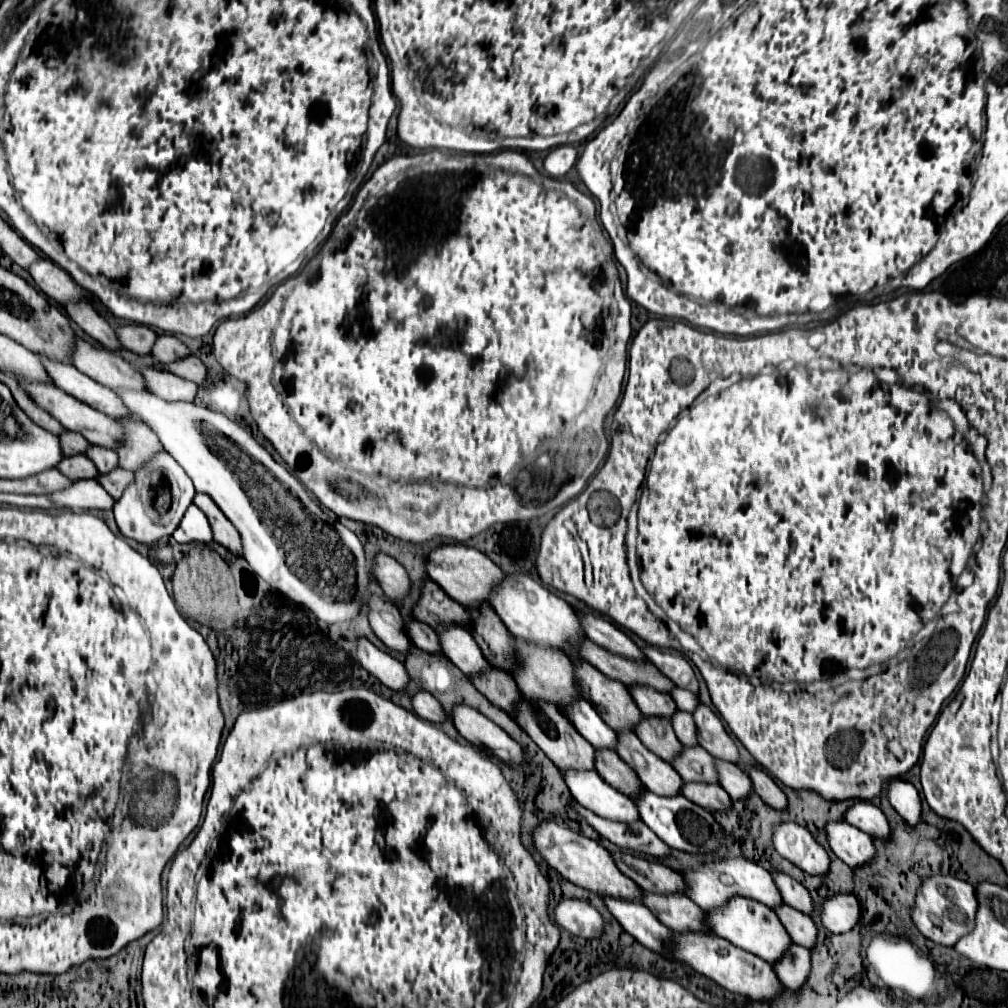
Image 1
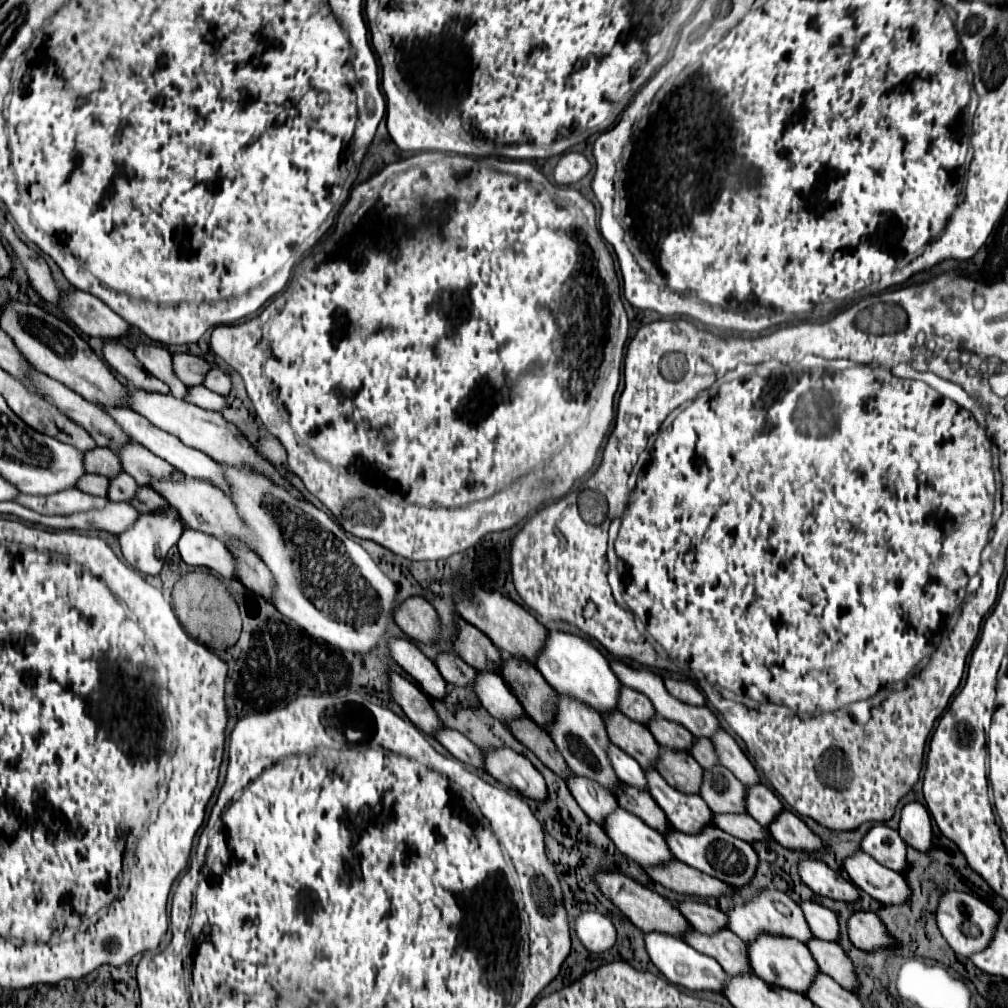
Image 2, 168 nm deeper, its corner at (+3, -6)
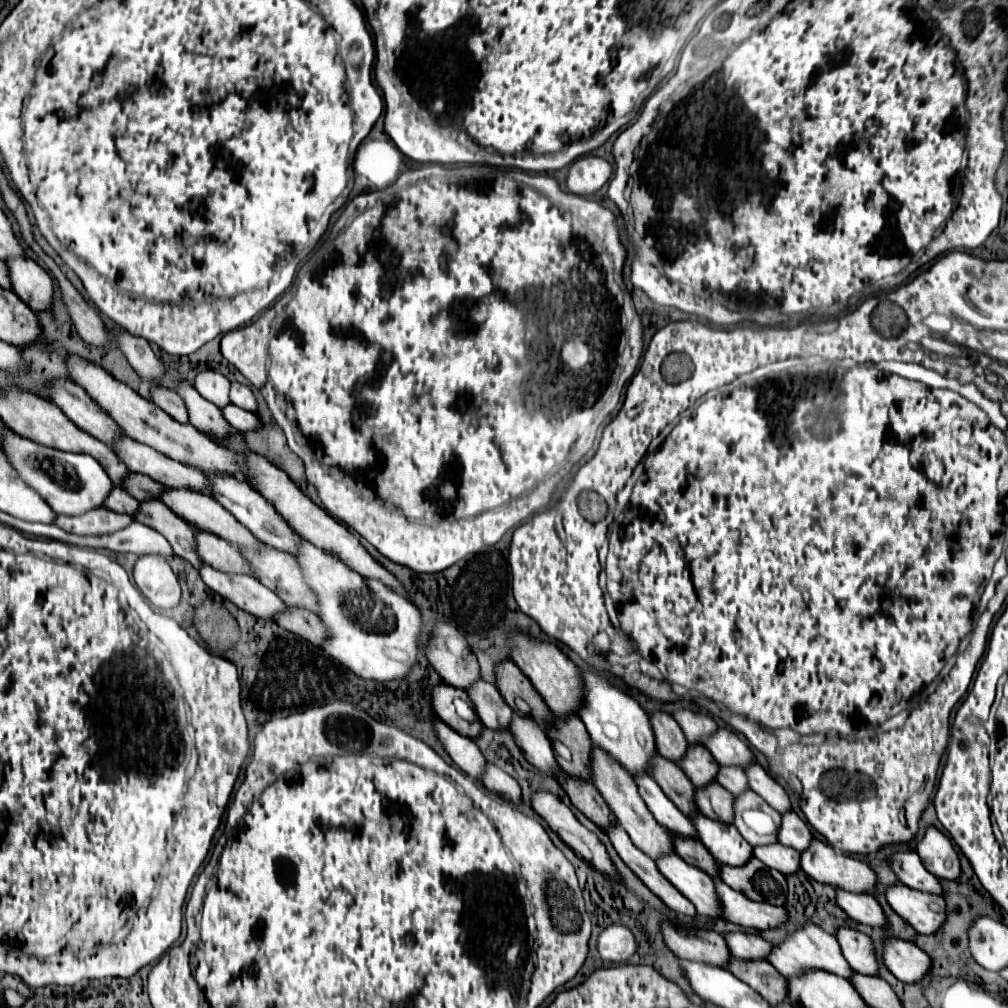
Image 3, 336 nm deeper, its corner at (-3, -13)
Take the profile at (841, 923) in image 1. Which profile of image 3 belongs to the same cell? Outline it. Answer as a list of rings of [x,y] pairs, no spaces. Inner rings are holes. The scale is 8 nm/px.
[[[896,938],[886,940],[884,964],[898,980],[908,984],[920,982],[932,970],[932,958],[928,958],[924,950],[920,950],[916,944]]]

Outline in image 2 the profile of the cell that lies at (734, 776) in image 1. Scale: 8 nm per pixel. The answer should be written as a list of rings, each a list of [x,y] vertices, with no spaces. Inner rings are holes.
[[[746,785],[744,807],[750,817],[754,817],[760,825],[768,825],[770,819],[784,807],[782,801],[764,785]]]

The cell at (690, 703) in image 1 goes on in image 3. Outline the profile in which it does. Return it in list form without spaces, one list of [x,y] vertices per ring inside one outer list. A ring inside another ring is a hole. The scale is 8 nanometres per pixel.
[[[720,728],[716,734],[712,734],[712,738],[706,740],[706,748],[712,752],[714,760],[720,766],[746,768],[756,762],[752,750],[734,732],[728,732],[726,728]]]

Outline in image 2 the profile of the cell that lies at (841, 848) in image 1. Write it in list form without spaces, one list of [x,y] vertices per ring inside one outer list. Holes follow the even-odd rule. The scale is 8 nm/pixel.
[[[862,849],[844,859],[844,869],[858,889],[880,903],[902,903],[902,899],[906,899],[906,879],[880,865]]]

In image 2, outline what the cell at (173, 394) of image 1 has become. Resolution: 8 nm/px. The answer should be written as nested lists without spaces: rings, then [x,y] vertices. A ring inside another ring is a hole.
[[[202,385],[188,387],[188,391],[186,391],[186,401],[190,401],[192,405],[198,405],[198,407],[202,407],[202,409],[214,409],[214,411],[220,411],[220,409],[224,407],[224,397],[218,395],[218,393],[208,391],[208,389],[202,387]]]

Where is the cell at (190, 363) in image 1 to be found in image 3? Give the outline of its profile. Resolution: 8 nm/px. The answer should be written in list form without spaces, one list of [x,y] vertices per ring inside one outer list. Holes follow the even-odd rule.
[[[232,382],[232,388],[230,388],[230,400],[232,404],[244,408],[244,410],[250,410],[250,412],[256,412],[258,410],[258,402],[252,394],[252,390],[240,382]]]

